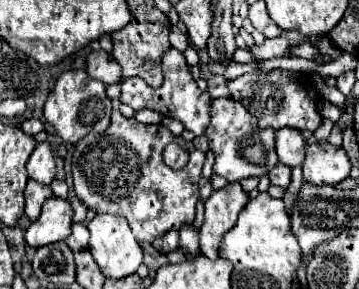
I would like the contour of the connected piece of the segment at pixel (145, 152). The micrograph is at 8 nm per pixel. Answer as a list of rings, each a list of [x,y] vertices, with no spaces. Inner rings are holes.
[[[113,110],[111,124],[101,134],[87,134],[81,142],[75,144],[71,166],[73,166],[73,184],[77,196],[83,204],[95,214],[119,214],[125,216],[137,242],[153,242],[169,230],[179,230],[183,224],[195,220],[195,204],[199,200],[199,178],[205,164],[205,152],[195,150],[191,142],[181,136],[171,134],[163,124],[141,124],[135,118],[125,118],[119,110]],[[177,142],[189,150],[189,164],[181,170],[173,170],[163,162],[163,150],[167,144]]]

